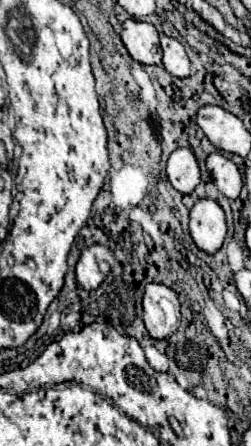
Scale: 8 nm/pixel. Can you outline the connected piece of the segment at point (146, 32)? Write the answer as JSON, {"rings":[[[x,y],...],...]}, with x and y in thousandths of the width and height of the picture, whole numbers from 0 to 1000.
{"rings":[[[510,43],[486,52],[478,83],[534,137],[566,146],[629,146],[645,137],[629,70],[606,52]]]}

